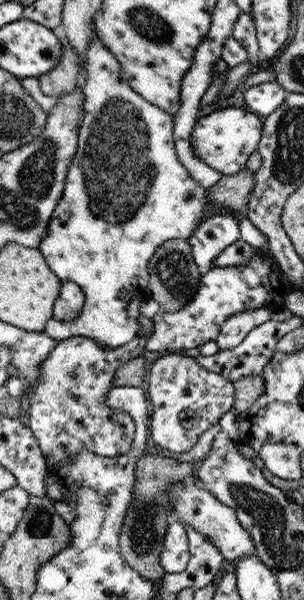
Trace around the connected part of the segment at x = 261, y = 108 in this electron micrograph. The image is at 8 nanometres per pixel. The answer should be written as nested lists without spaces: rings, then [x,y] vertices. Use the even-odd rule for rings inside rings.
[[[264,82],[243,89],[244,111],[266,117],[279,109],[288,92],[277,82]]]

